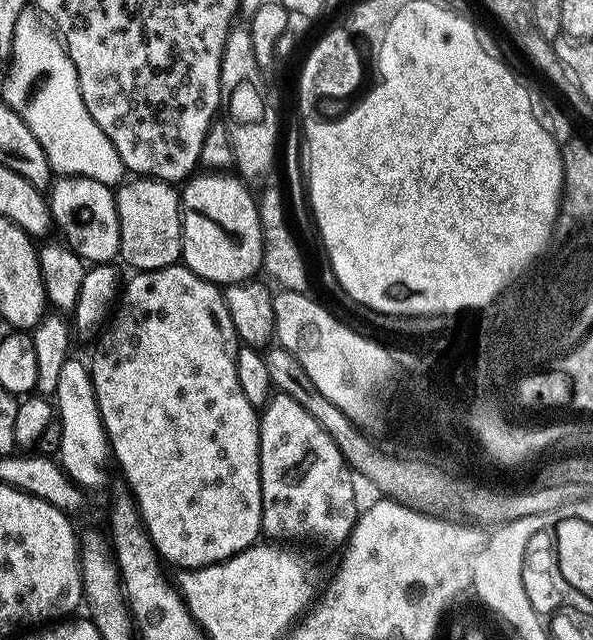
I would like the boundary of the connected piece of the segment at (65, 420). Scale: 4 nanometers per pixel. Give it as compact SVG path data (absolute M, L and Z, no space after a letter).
M68 356L59 371L58 386L53 394L53 402L57 422L61 427L61 445L57 461L66 474L82 490L106 492L112 484L113 473L105 469L110 464L112 449L105 425L102 423L101 412L98 409L97 396L94 393L94 383L88 364Z

